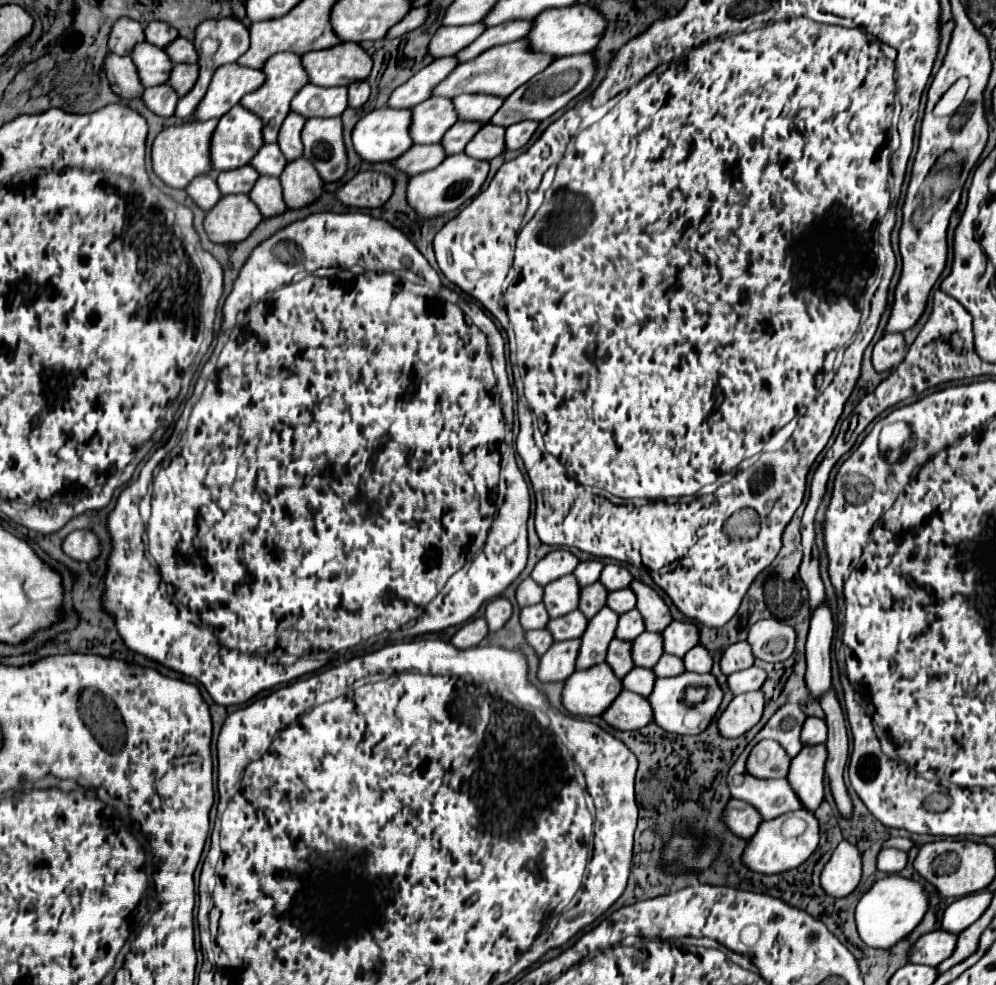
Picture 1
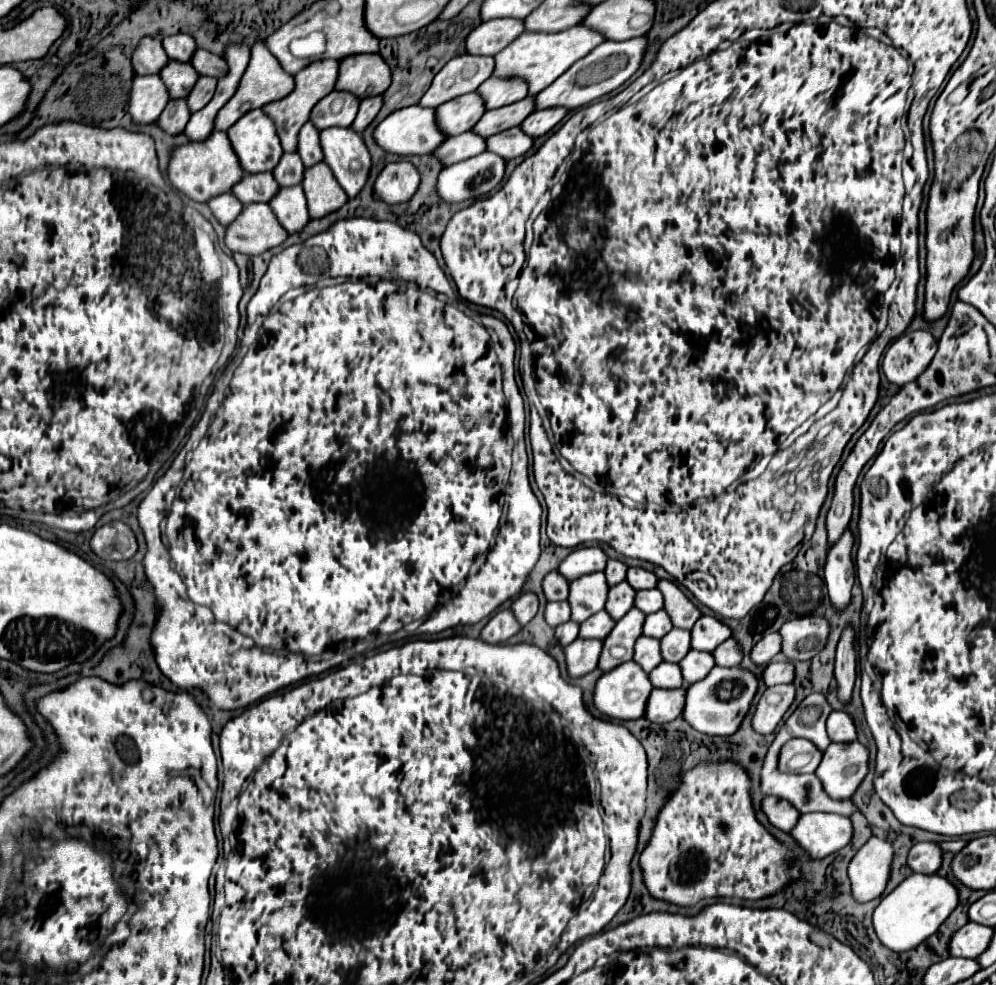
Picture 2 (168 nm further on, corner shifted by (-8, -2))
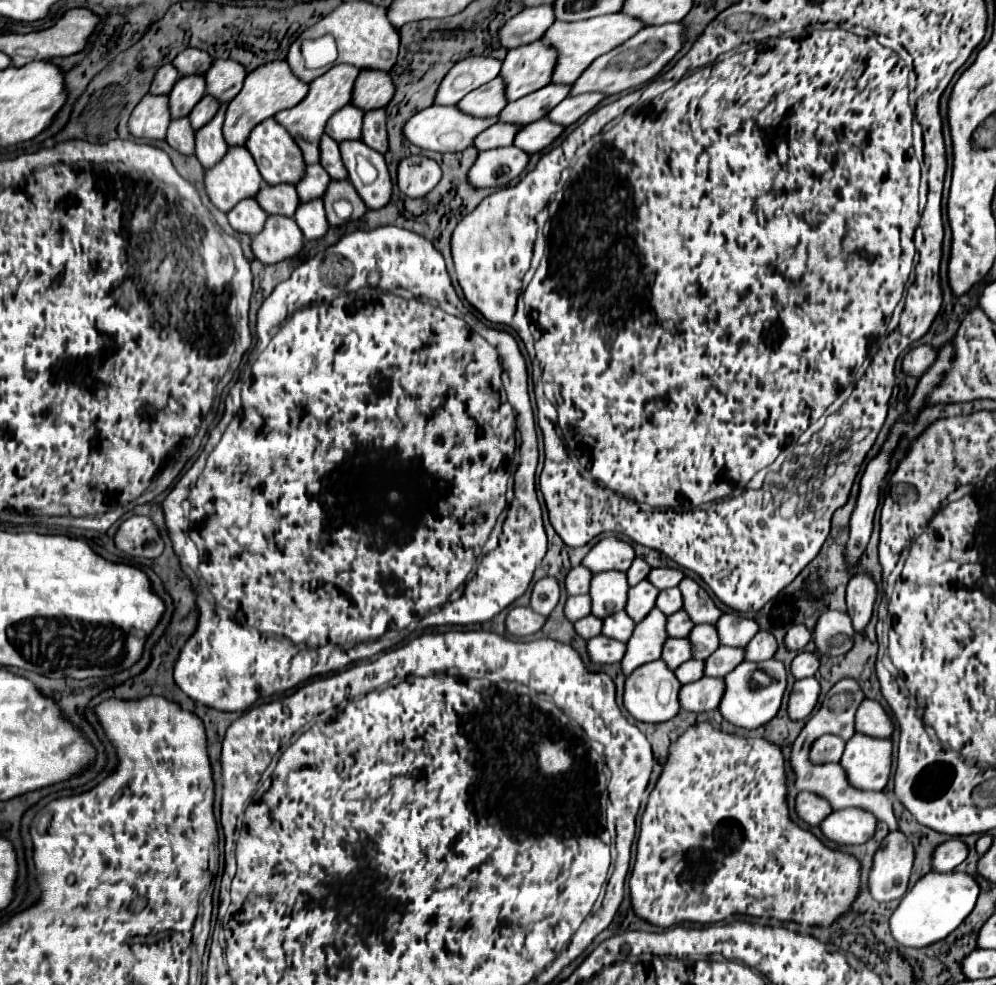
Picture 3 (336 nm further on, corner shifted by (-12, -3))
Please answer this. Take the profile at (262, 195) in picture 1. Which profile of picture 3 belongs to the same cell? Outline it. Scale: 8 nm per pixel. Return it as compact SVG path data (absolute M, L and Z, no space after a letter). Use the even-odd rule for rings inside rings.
M314 198L312 202L302 202L300 208L296 208L294 220L306 240L318 240L328 230L328 222L320 198Z

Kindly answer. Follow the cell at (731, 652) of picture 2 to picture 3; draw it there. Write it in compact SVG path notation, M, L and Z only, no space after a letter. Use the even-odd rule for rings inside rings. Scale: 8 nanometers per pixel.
M758 632L748 646L744 646L744 660L746 662L764 662L770 660L776 652L776 640L768 632Z

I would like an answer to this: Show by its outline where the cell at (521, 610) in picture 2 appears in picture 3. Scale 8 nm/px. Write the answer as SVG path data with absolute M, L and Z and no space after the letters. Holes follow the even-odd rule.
M544 576L532 588L530 608L540 616L548 616L554 610L554 606L558 604L558 598L560 598L560 586L558 586L556 578Z

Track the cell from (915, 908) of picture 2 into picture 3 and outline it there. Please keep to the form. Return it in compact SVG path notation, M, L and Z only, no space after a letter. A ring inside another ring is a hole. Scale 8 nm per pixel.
M930 872L920 878L900 900L896 910L892 912L888 924L892 938L908 948L926 948L950 932L954 932L962 920L972 912L978 898L978 884L970 874L962 872Z

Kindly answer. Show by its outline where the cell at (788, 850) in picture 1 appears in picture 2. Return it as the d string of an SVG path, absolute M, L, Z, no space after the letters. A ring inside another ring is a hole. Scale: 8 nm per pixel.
M832 813L802 815L796 827L792 829L792 837L814 859L822 859L846 847L852 841L852 833L854 827L850 817L832 815Z

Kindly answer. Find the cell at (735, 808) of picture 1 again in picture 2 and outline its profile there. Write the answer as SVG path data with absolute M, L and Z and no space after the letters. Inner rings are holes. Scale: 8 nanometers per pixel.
M764 797L762 809L768 821L782 831L792 831L800 819L800 811L794 805L790 805L786 799L780 799L780 797Z

